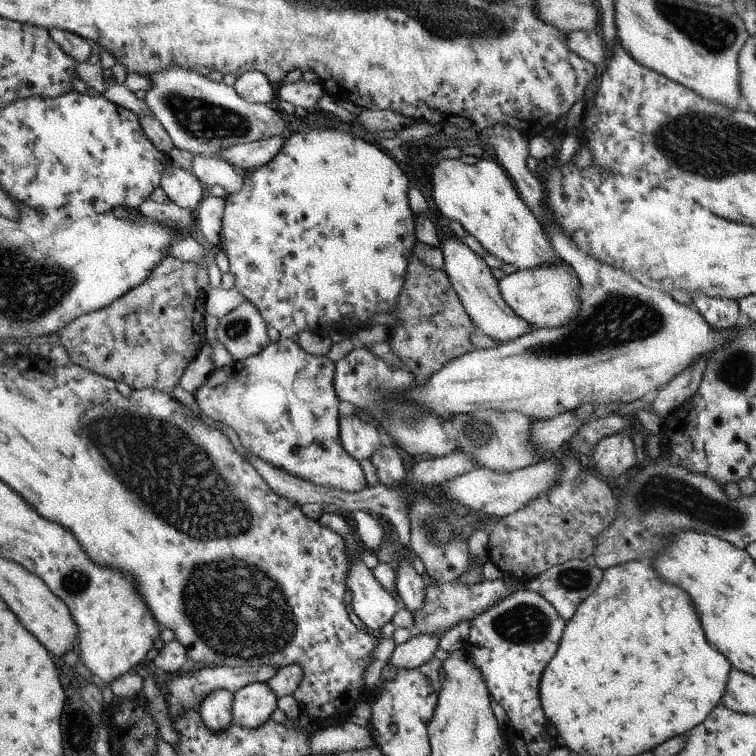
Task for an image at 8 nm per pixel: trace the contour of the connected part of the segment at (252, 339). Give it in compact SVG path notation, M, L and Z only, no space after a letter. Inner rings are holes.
M242 303L218 320L215 338L233 361L244 360L262 352L270 341L266 326L251 303Z

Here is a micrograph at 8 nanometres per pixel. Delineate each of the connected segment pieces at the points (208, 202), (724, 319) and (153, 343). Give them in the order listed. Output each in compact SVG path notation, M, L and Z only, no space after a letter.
M206 195L194 211L193 226L213 248L218 245L223 208L223 198Z
M689 293L689 296L691 296L691 307L715 332L736 327L738 318L737 301L707 297L703 294Z
M166 256L156 265L144 283L131 288L111 304L87 315L77 316L70 324L58 331L60 346L67 352L67 360L93 374L105 376L123 390L155 388L167 395L178 385L179 378L187 364L199 353L205 344L204 298L195 285L197 266Z

